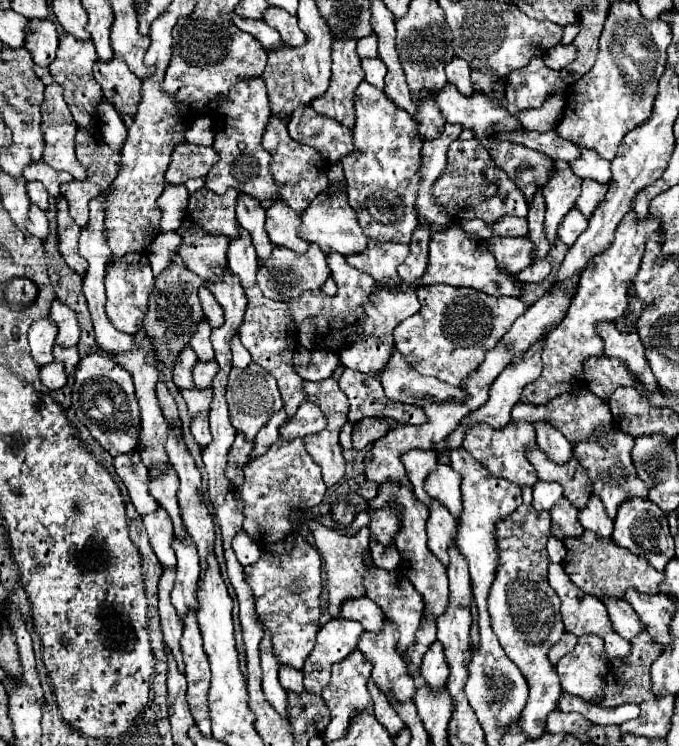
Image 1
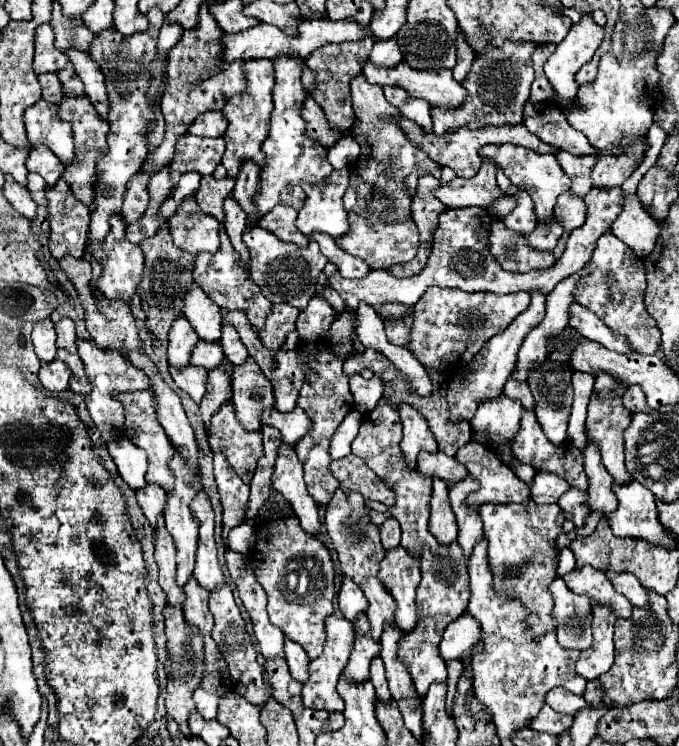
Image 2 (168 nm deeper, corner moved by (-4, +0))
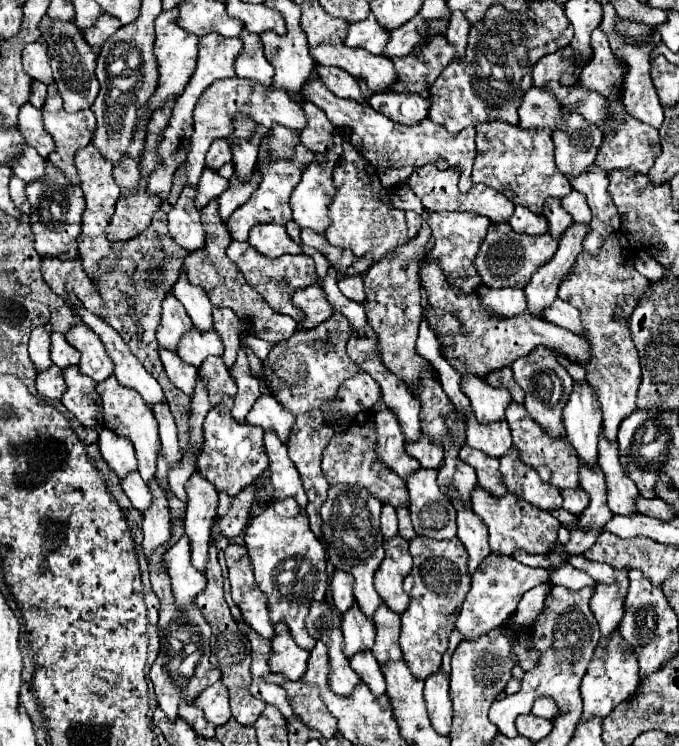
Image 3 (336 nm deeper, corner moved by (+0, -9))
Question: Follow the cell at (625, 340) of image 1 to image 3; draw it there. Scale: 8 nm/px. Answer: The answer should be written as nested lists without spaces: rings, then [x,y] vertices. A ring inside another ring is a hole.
[[[555,300],[553,306],[549,308],[549,312],[545,312],[545,316],[541,316],[545,320],[549,320],[551,324],[555,326],[561,326],[577,336],[583,336],[585,334],[585,328],[583,328],[583,322],[579,318],[579,310],[575,306],[571,306],[569,302],[563,302],[563,300]]]

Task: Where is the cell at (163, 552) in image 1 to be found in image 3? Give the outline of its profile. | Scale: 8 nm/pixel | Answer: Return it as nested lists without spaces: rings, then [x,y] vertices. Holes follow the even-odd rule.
[[[133,472],[133,476],[127,476],[125,480],[121,480],[121,486],[123,486],[127,498],[131,500],[133,508],[137,508],[139,512],[145,512],[151,506],[153,494],[147,488],[147,484],[141,480],[139,472]]]

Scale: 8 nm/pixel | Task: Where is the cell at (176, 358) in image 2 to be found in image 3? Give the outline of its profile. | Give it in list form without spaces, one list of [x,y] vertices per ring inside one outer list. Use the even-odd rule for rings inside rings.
[[[169,294],[165,298],[163,304],[163,316],[161,316],[161,324],[157,328],[157,340],[161,348],[167,348],[171,352],[177,352],[177,344],[183,338],[185,332],[189,332],[193,328],[187,312],[181,308],[181,304],[177,304],[177,298],[173,294]]]

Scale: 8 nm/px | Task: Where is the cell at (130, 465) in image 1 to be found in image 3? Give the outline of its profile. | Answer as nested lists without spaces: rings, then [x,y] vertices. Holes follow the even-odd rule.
[[[103,428],[99,434],[99,450],[103,460],[119,478],[125,478],[131,472],[137,472],[137,456],[135,456],[133,444],[123,436],[109,432],[109,428]]]

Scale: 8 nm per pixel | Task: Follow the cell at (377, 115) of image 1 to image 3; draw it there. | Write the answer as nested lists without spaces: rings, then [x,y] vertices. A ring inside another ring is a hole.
[[[317,66],[317,74],[321,82],[339,98],[349,98],[359,104],[367,104],[367,98],[361,92],[359,80],[355,76],[349,76],[349,72],[339,70],[339,68],[327,68],[327,66]]]

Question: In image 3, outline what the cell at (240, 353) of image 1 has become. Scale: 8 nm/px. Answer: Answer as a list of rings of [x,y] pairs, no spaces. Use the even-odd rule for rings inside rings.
[[[215,308],[213,310],[213,322],[215,322],[215,332],[221,336],[225,344],[223,352],[223,362],[227,368],[231,368],[237,360],[237,350],[239,350],[239,340],[243,334],[241,322],[229,308]]]

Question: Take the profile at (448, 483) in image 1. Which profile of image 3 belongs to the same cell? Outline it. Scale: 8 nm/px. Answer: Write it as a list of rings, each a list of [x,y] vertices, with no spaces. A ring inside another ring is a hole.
[[[421,434],[421,444],[405,444],[405,450],[409,456],[417,458],[423,468],[439,470],[443,464],[443,450],[441,446],[435,446],[427,436]]]

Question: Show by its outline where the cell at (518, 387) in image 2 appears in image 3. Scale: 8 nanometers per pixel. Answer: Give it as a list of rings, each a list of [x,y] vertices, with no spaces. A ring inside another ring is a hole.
[[[501,368],[501,370],[495,370],[487,376],[487,382],[493,386],[493,388],[505,388],[509,390],[511,398],[517,402],[517,404],[523,404],[525,402],[525,394],[521,392],[519,384],[513,380],[513,374],[511,374],[511,368]]]

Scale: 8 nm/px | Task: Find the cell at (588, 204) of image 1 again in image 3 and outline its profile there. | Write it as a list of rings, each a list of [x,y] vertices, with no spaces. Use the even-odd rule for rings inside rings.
[[[625,112],[625,120],[621,120],[617,136],[603,140],[595,164],[605,172],[631,168],[647,174],[655,162],[655,156],[659,156],[659,150],[659,132]]]

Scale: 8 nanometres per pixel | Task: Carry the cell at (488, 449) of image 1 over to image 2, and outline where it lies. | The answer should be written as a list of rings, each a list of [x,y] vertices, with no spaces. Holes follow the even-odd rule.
[[[499,395],[497,399],[487,399],[471,419],[473,431],[483,433],[499,433],[505,439],[513,439],[519,431],[523,407],[517,399],[509,399],[507,395]]]

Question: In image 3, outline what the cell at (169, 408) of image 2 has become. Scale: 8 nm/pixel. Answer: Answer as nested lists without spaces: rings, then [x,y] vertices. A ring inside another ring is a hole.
[[[77,308],[77,312],[79,312],[83,324],[87,324],[101,338],[101,342],[105,344],[111,360],[115,362],[115,378],[117,378],[117,382],[139,392],[149,408],[153,408],[155,404],[167,404],[161,386],[143,368],[143,364],[131,354],[131,350],[123,342],[123,338],[107,322],[97,318],[93,312],[89,312],[85,308]]]

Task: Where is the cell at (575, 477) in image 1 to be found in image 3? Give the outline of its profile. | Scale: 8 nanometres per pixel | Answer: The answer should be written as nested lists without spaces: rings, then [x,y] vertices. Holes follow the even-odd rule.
[[[511,402],[507,408],[507,422],[513,436],[513,446],[519,452],[519,460],[533,466],[543,480],[557,486],[559,490],[577,490],[579,488],[579,460],[573,448],[569,448],[569,442],[565,438],[553,440],[543,428],[539,428],[537,422],[531,420],[531,416],[525,412],[525,406]]]

